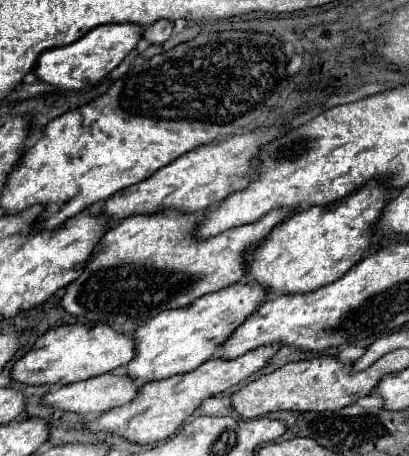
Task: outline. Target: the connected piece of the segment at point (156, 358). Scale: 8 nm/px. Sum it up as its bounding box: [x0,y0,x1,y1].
[127,283,265,383]

